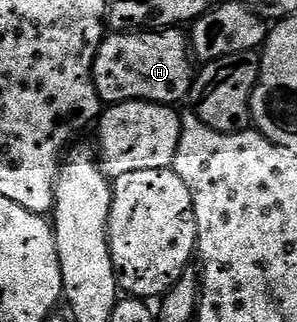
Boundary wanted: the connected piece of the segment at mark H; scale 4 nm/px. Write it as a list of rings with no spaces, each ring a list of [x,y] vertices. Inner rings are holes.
[[[180,28],[160,31],[110,32],[101,42],[93,64],[93,85],[106,106],[125,101],[156,101],[176,106],[190,96],[195,76],[191,41]],[[194,65],[194,69],[193,69]]]

